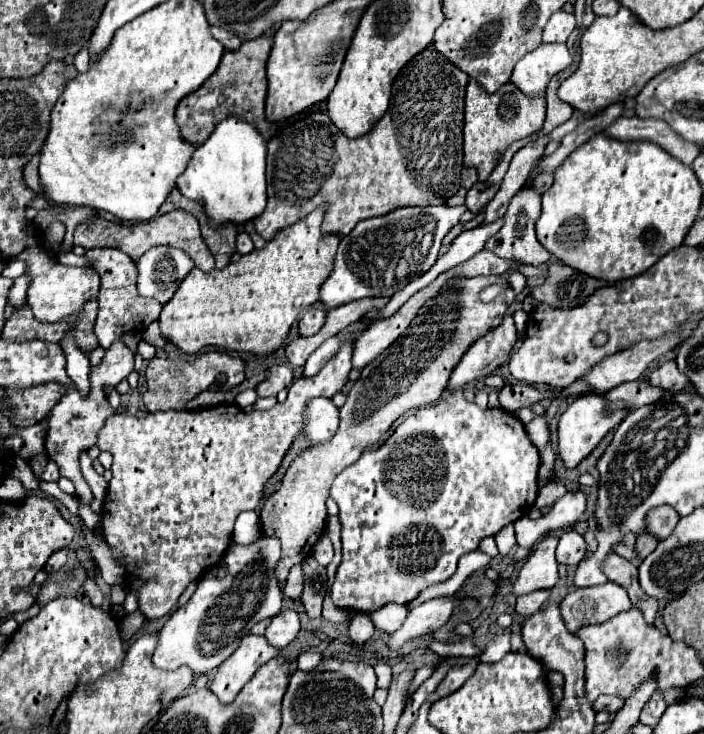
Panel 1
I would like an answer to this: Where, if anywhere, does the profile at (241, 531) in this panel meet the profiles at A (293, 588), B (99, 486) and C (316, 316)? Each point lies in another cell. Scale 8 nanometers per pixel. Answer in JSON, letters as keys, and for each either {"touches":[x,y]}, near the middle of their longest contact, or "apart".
{"A":"apart","B":"apart","C":"apart"}

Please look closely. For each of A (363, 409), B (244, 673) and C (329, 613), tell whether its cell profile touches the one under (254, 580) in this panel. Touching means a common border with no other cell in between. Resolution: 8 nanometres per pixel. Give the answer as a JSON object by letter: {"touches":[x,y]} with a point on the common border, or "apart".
{"A":{"touches":[278,558]},"B":{"touches":[231,653]},"C":"apart"}

